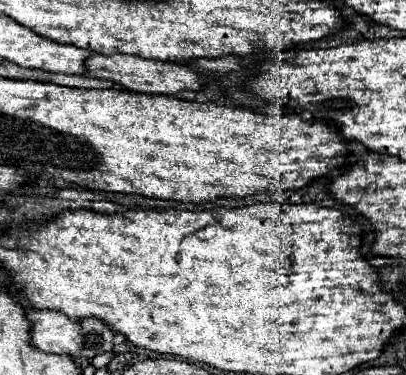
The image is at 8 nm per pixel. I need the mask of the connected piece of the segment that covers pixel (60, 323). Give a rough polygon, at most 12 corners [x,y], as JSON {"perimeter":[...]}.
{"perimeter":[[26,309],[32,345],[92,359],[112,351],[114,331],[100,319]]}

